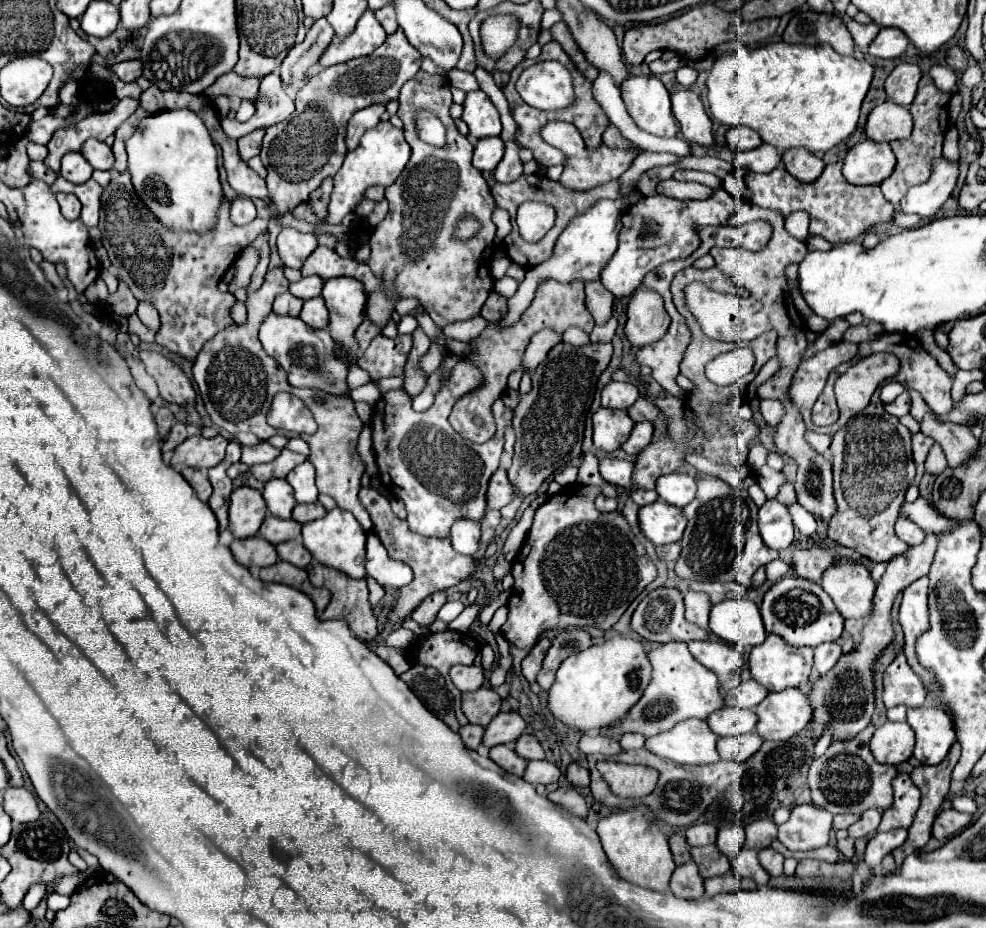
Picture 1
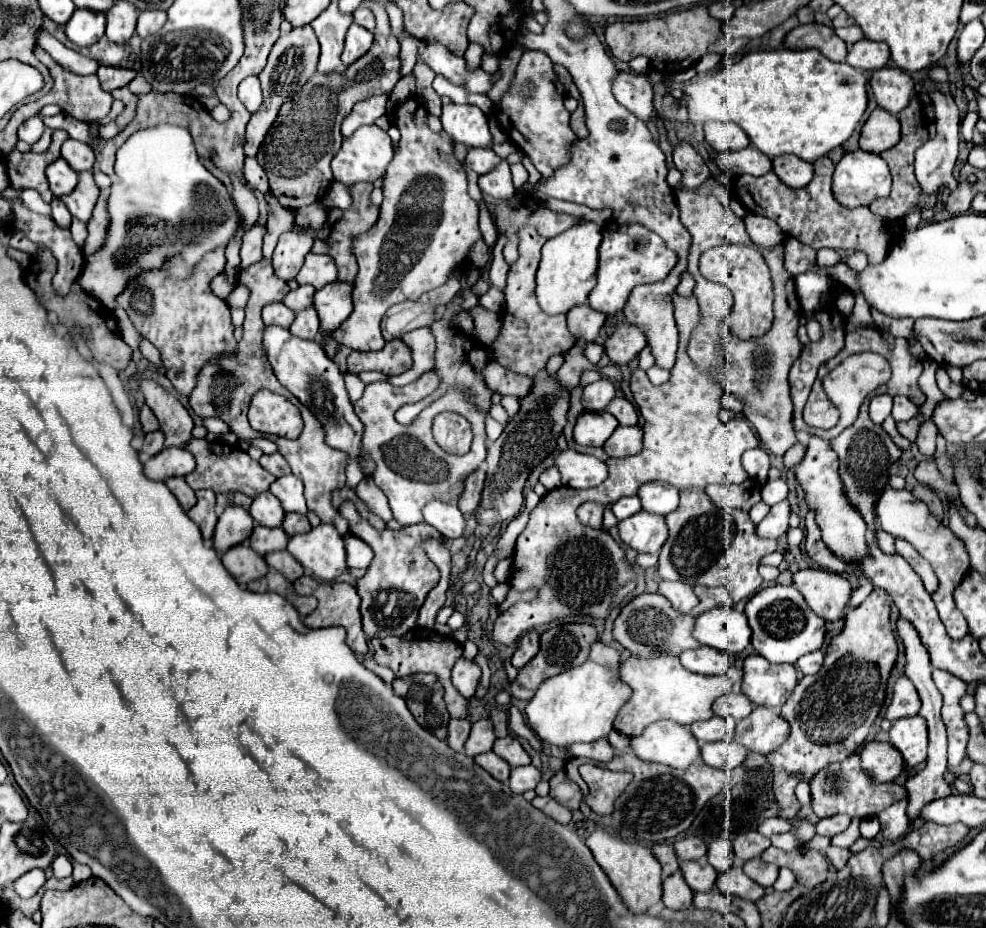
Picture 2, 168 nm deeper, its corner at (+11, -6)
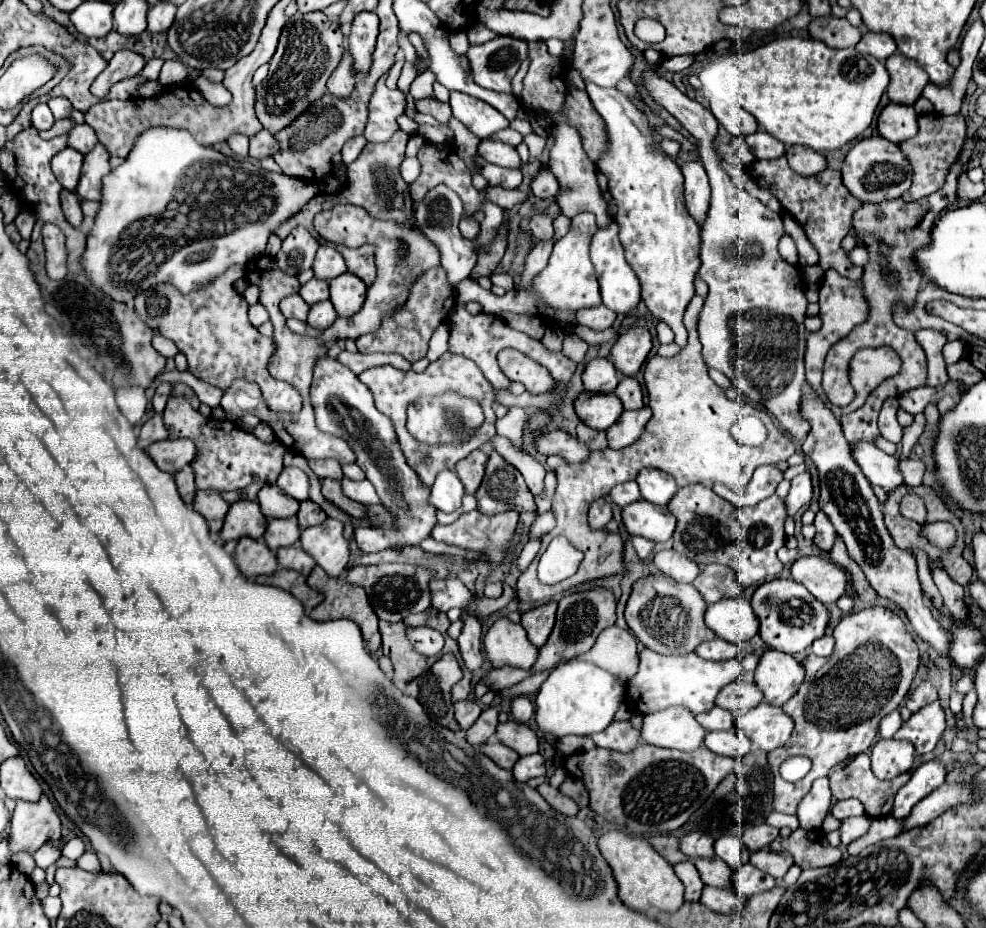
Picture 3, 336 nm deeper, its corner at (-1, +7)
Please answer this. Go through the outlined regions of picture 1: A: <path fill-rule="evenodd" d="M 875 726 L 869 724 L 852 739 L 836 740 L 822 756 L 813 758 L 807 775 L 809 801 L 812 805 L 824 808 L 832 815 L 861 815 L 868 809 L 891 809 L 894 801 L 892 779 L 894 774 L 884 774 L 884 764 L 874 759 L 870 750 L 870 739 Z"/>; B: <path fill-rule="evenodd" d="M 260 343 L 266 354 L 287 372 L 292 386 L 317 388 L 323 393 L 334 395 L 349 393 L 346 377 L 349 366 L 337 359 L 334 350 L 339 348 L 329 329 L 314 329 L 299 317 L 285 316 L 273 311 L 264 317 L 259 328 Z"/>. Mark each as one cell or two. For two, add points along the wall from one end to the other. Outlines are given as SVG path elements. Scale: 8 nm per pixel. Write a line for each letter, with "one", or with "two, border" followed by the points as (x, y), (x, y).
A: one
B: one

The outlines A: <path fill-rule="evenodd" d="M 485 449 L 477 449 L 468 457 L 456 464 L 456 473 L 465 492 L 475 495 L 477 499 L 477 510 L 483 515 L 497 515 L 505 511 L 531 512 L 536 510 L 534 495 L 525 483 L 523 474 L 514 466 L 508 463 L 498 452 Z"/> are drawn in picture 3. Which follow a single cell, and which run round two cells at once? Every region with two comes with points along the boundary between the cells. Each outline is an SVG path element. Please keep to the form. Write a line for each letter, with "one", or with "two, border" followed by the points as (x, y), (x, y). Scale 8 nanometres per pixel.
A: two, border (489, 453), (483, 479), (475, 494)

